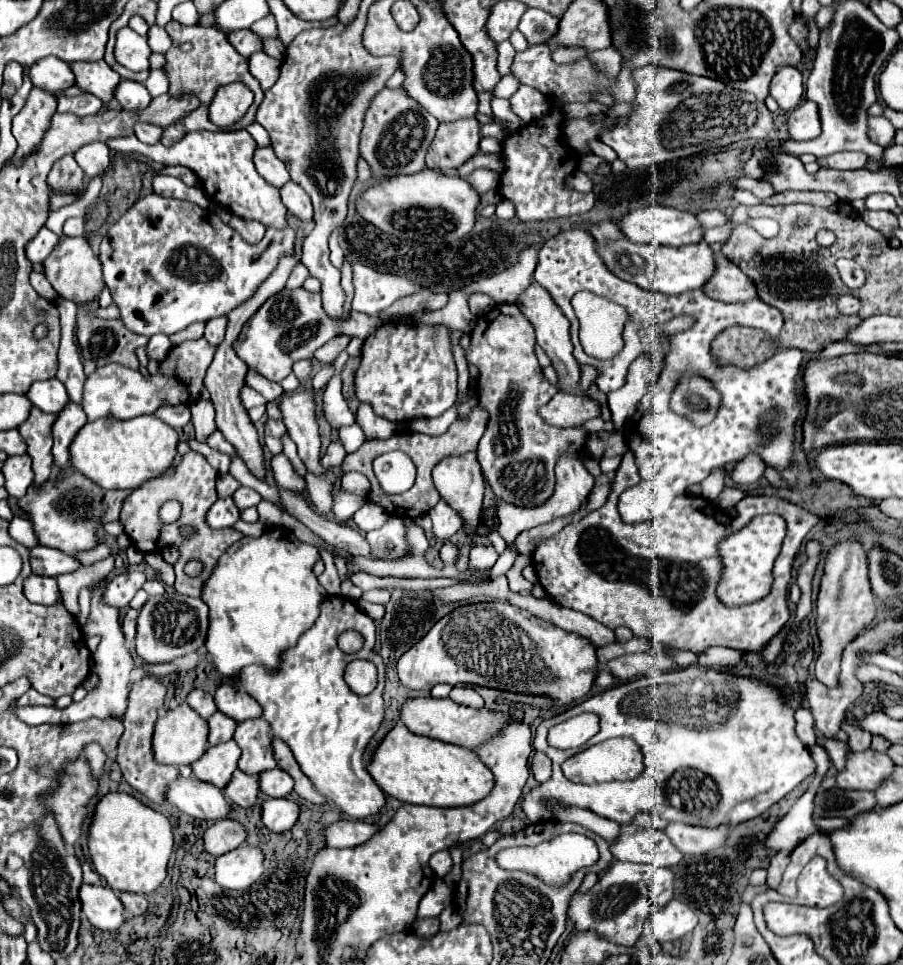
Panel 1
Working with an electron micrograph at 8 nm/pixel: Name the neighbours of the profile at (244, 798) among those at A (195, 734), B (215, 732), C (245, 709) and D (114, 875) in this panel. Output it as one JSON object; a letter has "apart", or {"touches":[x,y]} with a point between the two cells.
{"A":"apart","B":"apart","C":"apart","D":"apart"}

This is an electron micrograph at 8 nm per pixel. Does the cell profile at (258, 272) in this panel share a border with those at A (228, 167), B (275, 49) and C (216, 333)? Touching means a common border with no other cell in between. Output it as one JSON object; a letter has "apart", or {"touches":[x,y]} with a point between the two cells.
{"A":{"touches":[276,228]},"B":"apart","C":{"touches":[215,317]}}

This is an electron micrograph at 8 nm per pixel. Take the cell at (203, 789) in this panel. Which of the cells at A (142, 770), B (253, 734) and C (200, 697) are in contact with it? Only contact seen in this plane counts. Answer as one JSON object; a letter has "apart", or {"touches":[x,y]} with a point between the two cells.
{"A":{"touches":[166,788]},"B":"apart","C":"apart"}

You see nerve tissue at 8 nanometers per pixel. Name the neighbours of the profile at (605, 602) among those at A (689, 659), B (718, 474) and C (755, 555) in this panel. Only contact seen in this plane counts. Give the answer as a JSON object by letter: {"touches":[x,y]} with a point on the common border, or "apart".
{"A":{"touches":[684,650]},"B":{"touches":[708,497]},"C":{"touches":[772,566]}}

